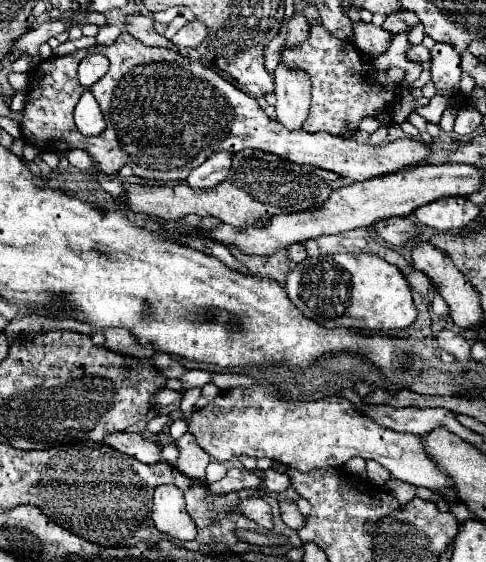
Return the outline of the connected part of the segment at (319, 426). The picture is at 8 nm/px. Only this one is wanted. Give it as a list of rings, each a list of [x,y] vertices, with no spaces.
[[[230,387],[222,391],[210,405],[194,411],[188,419],[188,431],[196,443],[216,461],[224,463],[232,457],[266,457],[298,471],[320,467],[340,467],[352,457],[374,459],[386,467],[394,479],[438,491],[446,501],[460,503],[460,495],[450,479],[430,459],[422,437],[414,433],[396,433],[372,423],[370,417],[354,411],[344,397],[328,397],[322,401],[292,401],[278,397],[268,387]]]

